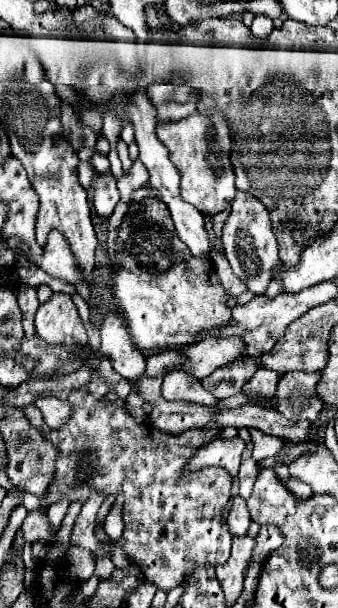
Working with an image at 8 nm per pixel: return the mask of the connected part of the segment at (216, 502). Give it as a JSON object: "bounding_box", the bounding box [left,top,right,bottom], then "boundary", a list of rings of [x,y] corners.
{"bounding_box":[40,391,232,591],"boundary":[[[72,391],[66,401],[72,409],[68,421],[58,431],[50,429],[42,433],[42,437],[58,449],[58,457],[54,479],[48,487],[48,493],[42,497],[40,511],[46,511],[50,505],[58,503],[64,497],[70,503],[86,503],[88,495],[94,491],[100,491],[106,497],[121,493],[124,495],[124,533],[116,543],[106,543],[106,553],[112,553],[112,545],[122,547],[128,561],[140,565],[146,581],[164,591],[178,587],[184,581],[184,575],[194,571],[196,567],[224,565],[230,557],[232,543],[232,535],[226,525],[232,477],[220,467],[202,467],[198,471],[184,469],[200,447],[222,437],[224,427],[216,421],[210,421],[204,427],[192,427],[180,435],[168,435],[156,429],[150,421],[136,423],[122,399],[98,401],[86,391]]]}

